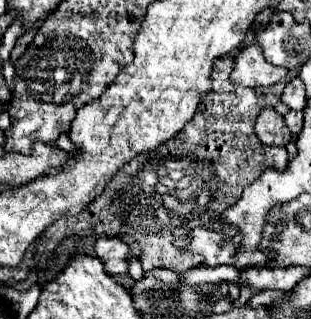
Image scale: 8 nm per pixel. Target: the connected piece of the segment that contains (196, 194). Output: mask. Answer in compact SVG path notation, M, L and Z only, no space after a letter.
M222 58L222 60L216 62L216 66L214 66L214 70L212 70L212 84L214 84L214 90L206 94L206 98L198 104L194 118L192 118L172 140L168 140L168 142L164 142L160 148L152 150L144 162L128 162L120 172L114 174L114 178L112 178L112 180L108 182L108 186L104 188L104 192L102 192L96 200L92 200L92 202L88 204L88 208L86 208L82 214L72 216L72 218L62 218L62 220L58 220L56 224L52 224L52 226L32 244L32 248L30 248L30 252L28 252L28 256L26 256L26 260L24 260L22 266L18 266L18 268L24 268L24 270L46 268L46 266L48 266L48 260L54 256L56 246L58 246L64 238L68 238L68 236L100 238L100 236L120 236L120 234L130 234L130 236L134 236L134 238L140 242L140 246L142 246L142 260L140 260L140 262L142 262L142 268L144 268L146 272L148 272L148 270L154 270L154 268L172 268L174 272L184 272L184 270L188 270L188 268L198 268L198 266L202 266L202 256L196 256L196 254L192 254L192 252L188 252L188 250L176 248L176 246L174 246L174 238L188 236L188 232L192 232L192 228L196 228L196 226L200 226L200 224L208 224L208 228L212 228L212 222L210 222L210 220L212 220L212 218L216 220L216 216L220 216L220 212L224 212L224 208L230 208L232 204L236 204L236 200L240 198L240 192L242 192L248 184L252 184L252 180L256 180L256 176L260 176L260 172L264 172L264 168L274 166L274 168L284 170L284 164L288 164L288 152L286 152L286 148L276 148L276 146L270 148L270 146L264 146L264 144L258 140L258 136L254 134L254 122L256 122L258 114L260 114L266 106L272 106L274 102L280 100L280 90L276 90L276 88L244 88L244 86L232 84L232 80L230 80L232 64L234 64L232 58Z

